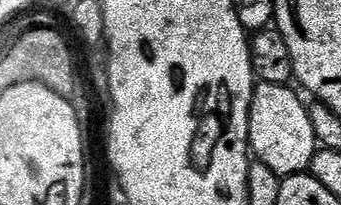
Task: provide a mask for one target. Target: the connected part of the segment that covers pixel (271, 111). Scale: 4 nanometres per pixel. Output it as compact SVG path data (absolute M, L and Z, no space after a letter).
M259 82L253 92L249 116L250 153L280 176L304 173L317 149L308 103L303 103L291 89L290 85Z

